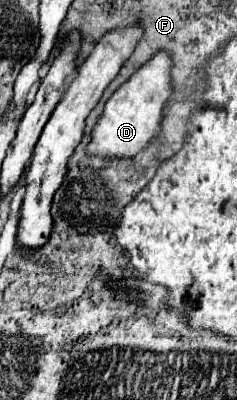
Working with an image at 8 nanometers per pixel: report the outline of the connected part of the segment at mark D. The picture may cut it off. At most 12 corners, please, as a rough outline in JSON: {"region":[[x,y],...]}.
{"region":[[155,54],[105,104],[89,154],[133,158],[161,130],[171,58]]}

